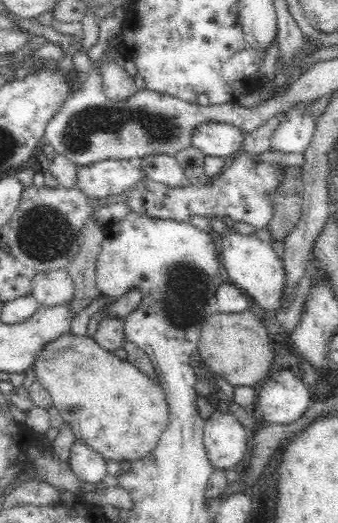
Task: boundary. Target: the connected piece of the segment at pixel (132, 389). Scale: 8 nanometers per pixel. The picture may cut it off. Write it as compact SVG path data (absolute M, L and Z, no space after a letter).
M68 333L49 341L41 351L38 351L36 357L34 357L31 368L34 369L34 373L36 373L35 381L43 385L46 391L51 395L53 406L59 410L64 419L64 424L72 429L76 439L84 443L84 445L88 446L90 449L93 449L104 459L112 459L112 461L118 462L126 460L133 462L134 460L142 459L146 454L154 451L154 448L158 445L160 436L164 433L169 423L169 405L160 384L142 373L140 369L134 367L134 365L130 364L127 360L120 360L113 352L100 347L92 337L86 335L76 336Z

